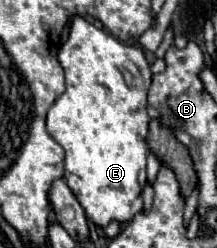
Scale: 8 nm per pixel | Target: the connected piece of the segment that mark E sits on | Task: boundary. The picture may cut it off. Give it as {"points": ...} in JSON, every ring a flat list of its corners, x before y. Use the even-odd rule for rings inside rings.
{"points":[[81,16,71,20,67,42,57,54,59,64,65,70,65,92,53,102,47,114,47,132,65,150,65,182,85,208,87,218,97,226,107,226,111,220,129,222,135,210,143,208,141,190,147,180,145,156,147,156,147,90,151,86,151,68,139,46,127,46,109,32,95,28]]}

